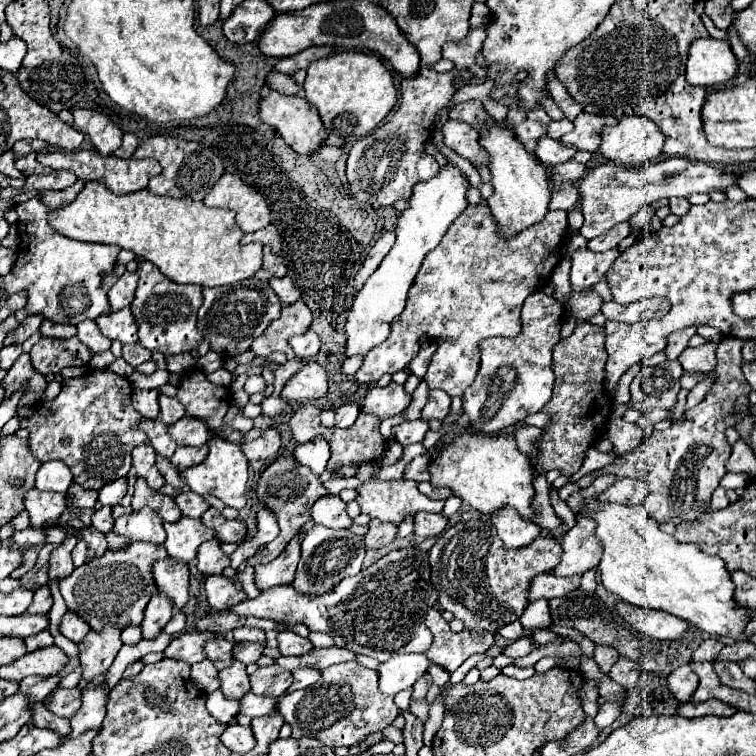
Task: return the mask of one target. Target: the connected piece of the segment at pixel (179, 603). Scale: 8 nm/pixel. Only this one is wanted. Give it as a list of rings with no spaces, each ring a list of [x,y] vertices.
[[[159,560],[153,568],[157,588],[173,602],[175,610],[181,610],[189,602],[189,570],[177,560]]]

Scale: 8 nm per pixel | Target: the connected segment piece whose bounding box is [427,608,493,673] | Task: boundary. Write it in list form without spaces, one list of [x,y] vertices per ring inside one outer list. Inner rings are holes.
[[[431,608],[427,612],[427,628],[433,632],[433,638],[435,638],[433,644],[431,644],[431,648],[427,650],[427,658],[433,664],[445,668],[450,673],[455,671],[471,655],[474,653],[484,653],[489,649],[486,648],[486,645],[493,644],[493,634],[489,634],[489,632],[487,634],[469,634],[469,632],[453,634],[449,630],[449,622],[441,618],[441,614],[439,614],[437,608]]]

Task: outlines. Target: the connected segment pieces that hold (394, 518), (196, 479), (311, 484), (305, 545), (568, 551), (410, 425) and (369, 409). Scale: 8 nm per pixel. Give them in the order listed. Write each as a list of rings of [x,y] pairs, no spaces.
[[[375,478],[371,482],[365,482],[363,486],[357,488],[357,504],[361,506],[363,514],[369,514],[371,518],[379,518],[383,522],[393,522],[393,524],[399,524],[407,516],[417,514],[421,510],[425,510],[425,512],[441,512],[443,510],[443,502],[441,500],[431,500],[431,498],[423,496],[417,490],[417,482],[411,482],[411,480],[389,482],[389,480]]]
[[[213,436],[209,440],[207,458],[199,466],[193,466],[193,468],[181,472],[181,476],[183,476],[185,484],[193,492],[197,492],[197,494],[213,494],[223,504],[241,510],[247,504],[247,496],[245,496],[245,492],[247,492],[247,476],[249,476],[247,474],[247,464],[249,464],[249,460],[245,458],[241,446],[237,446],[237,444],[229,442],[229,440],[223,440],[219,436]]]
[[[291,456],[287,458],[277,458],[275,462],[271,462],[259,476],[259,482],[257,482],[257,496],[261,498],[261,502],[271,508],[279,520],[279,536],[269,542],[265,546],[265,550],[259,554],[259,562],[261,564],[267,564],[271,560],[275,560],[283,550],[285,546],[289,544],[289,540],[293,536],[297,536],[301,532],[301,526],[311,520],[311,506],[315,504],[315,500],[319,500],[323,494],[329,494],[323,484],[319,482],[319,476],[313,474],[307,466],[301,466],[297,464]]]
[[[315,526],[311,532],[307,532],[305,540],[301,542],[301,560],[295,572],[293,588],[299,594],[315,594],[315,596],[327,594],[343,578],[359,574],[363,558],[365,558],[363,536],[355,536],[349,530],[329,530],[325,526]]]
[[[589,518],[577,520],[577,524],[561,540],[563,554],[559,564],[551,570],[555,576],[583,574],[599,564],[601,544],[593,536],[593,522]]]
[[[407,420],[407,422],[399,424],[399,426],[395,426],[393,430],[395,430],[397,442],[401,442],[403,446],[413,444],[413,442],[423,444],[425,434],[429,432],[429,422],[427,420]]]
[[[391,382],[389,386],[385,388],[371,388],[369,394],[365,396],[365,402],[363,402],[363,414],[373,414],[377,418],[389,418],[389,416],[395,416],[399,412],[403,412],[411,402],[411,396],[405,394],[403,386]]]

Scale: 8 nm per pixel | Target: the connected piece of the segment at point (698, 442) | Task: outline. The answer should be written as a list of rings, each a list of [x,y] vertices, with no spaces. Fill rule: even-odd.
[[[727,338],[719,344],[717,348],[717,368],[715,370],[729,370],[729,378],[721,378],[721,374],[717,372],[717,378],[711,386],[711,390],[707,392],[707,396],[703,398],[703,402],[687,412],[683,418],[675,420],[667,430],[655,430],[651,436],[647,436],[633,452],[617,456],[613,460],[613,464],[609,464],[607,468],[603,468],[603,474],[611,472],[617,478],[641,478],[647,482],[649,486],[649,496],[645,500],[645,506],[649,508],[649,514],[653,516],[653,520],[657,520],[659,524],[681,524],[681,522],[693,522],[697,520],[697,516],[701,512],[705,512],[711,504],[711,494],[713,490],[719,486],[721,478],[727,474],[725,464],[731,456],[731,444],[725,436],[725,430],[729,428],[729,424],[735,424],[739,414],[745,414],[749,408],[749,400],[747,394],[751,390],[751,386],[747,384],[747,380],[743,378],[741,372],[741,344],[743,340],[739,338]]]

